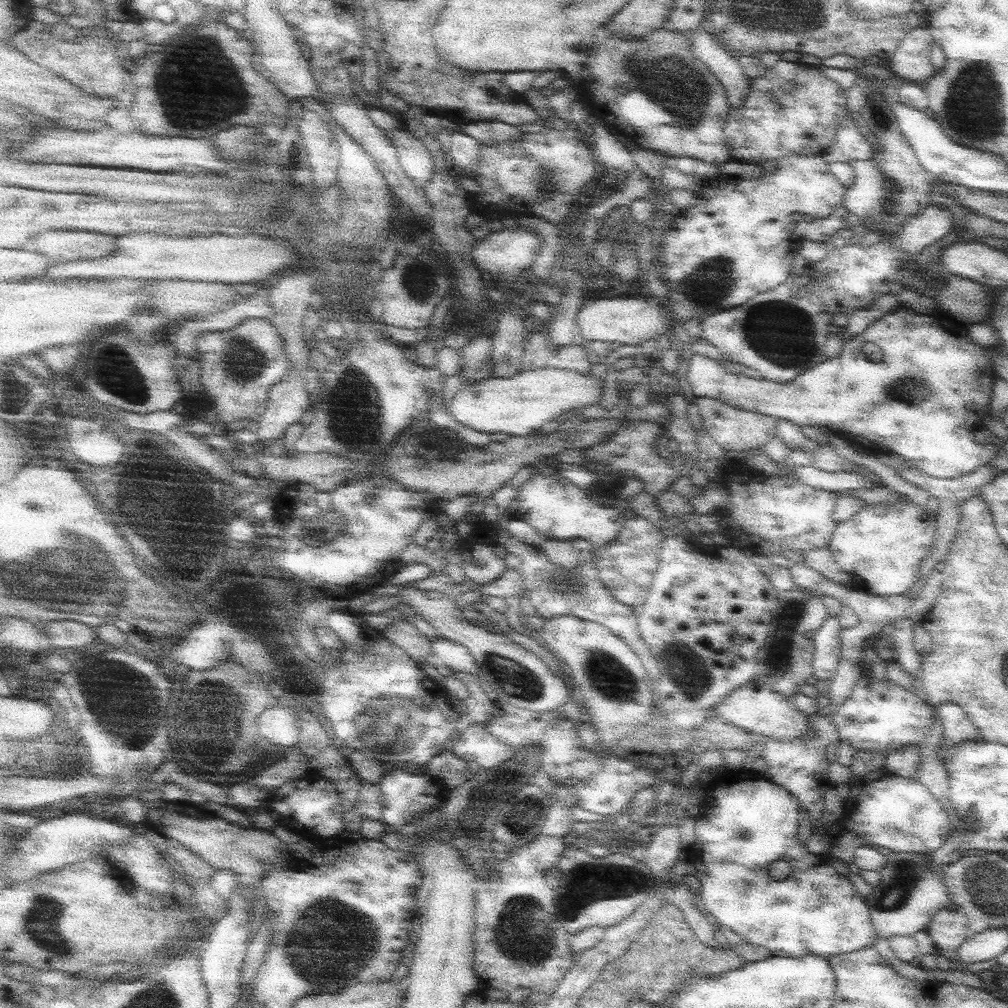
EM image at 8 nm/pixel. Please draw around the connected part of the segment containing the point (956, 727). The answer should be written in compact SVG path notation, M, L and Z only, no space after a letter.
M944 702L937 707L940 722L944 726L944 737L940 741L940 745L950 742L950 744L963 744L976 740L976 742L984 742L984 737L980 735L980 731L976 729L976 725L970 721L966 711L954 702Z

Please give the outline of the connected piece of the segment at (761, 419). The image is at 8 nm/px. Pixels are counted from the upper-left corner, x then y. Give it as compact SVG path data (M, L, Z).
M702 397L697 406L702 417L703 430L727 451L751 451L762 448L777 435L779 418L758 412L750 412L726 403L720 399Z

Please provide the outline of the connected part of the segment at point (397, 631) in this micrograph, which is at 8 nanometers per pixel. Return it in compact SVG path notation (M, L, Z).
M406 619L388 625L382 632L390 642L400 646L417 664L426 661L432 654L432 641Z

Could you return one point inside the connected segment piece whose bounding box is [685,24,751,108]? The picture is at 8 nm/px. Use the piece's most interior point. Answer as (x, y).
(706, 47)

